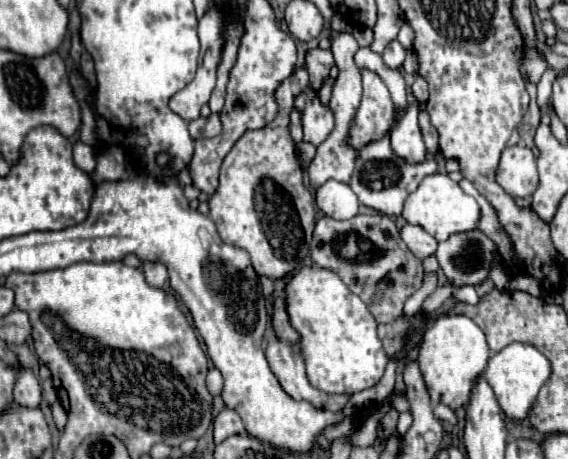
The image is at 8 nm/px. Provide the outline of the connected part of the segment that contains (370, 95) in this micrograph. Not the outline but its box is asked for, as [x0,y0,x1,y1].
[350,70,394,148]

